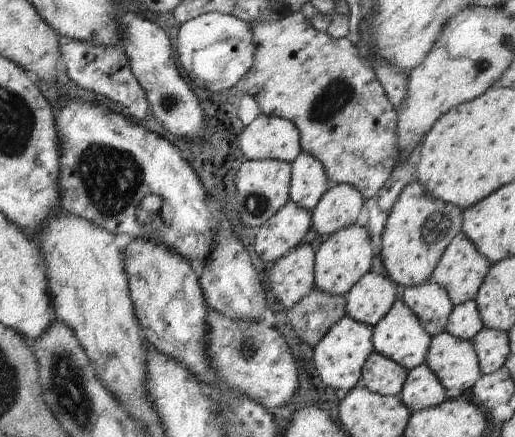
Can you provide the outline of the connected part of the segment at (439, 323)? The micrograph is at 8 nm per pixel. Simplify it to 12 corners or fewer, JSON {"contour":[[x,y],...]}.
{"contour":[[432,279],[405,288],[403,303],[431,337],[445,332],[455,307]]}

